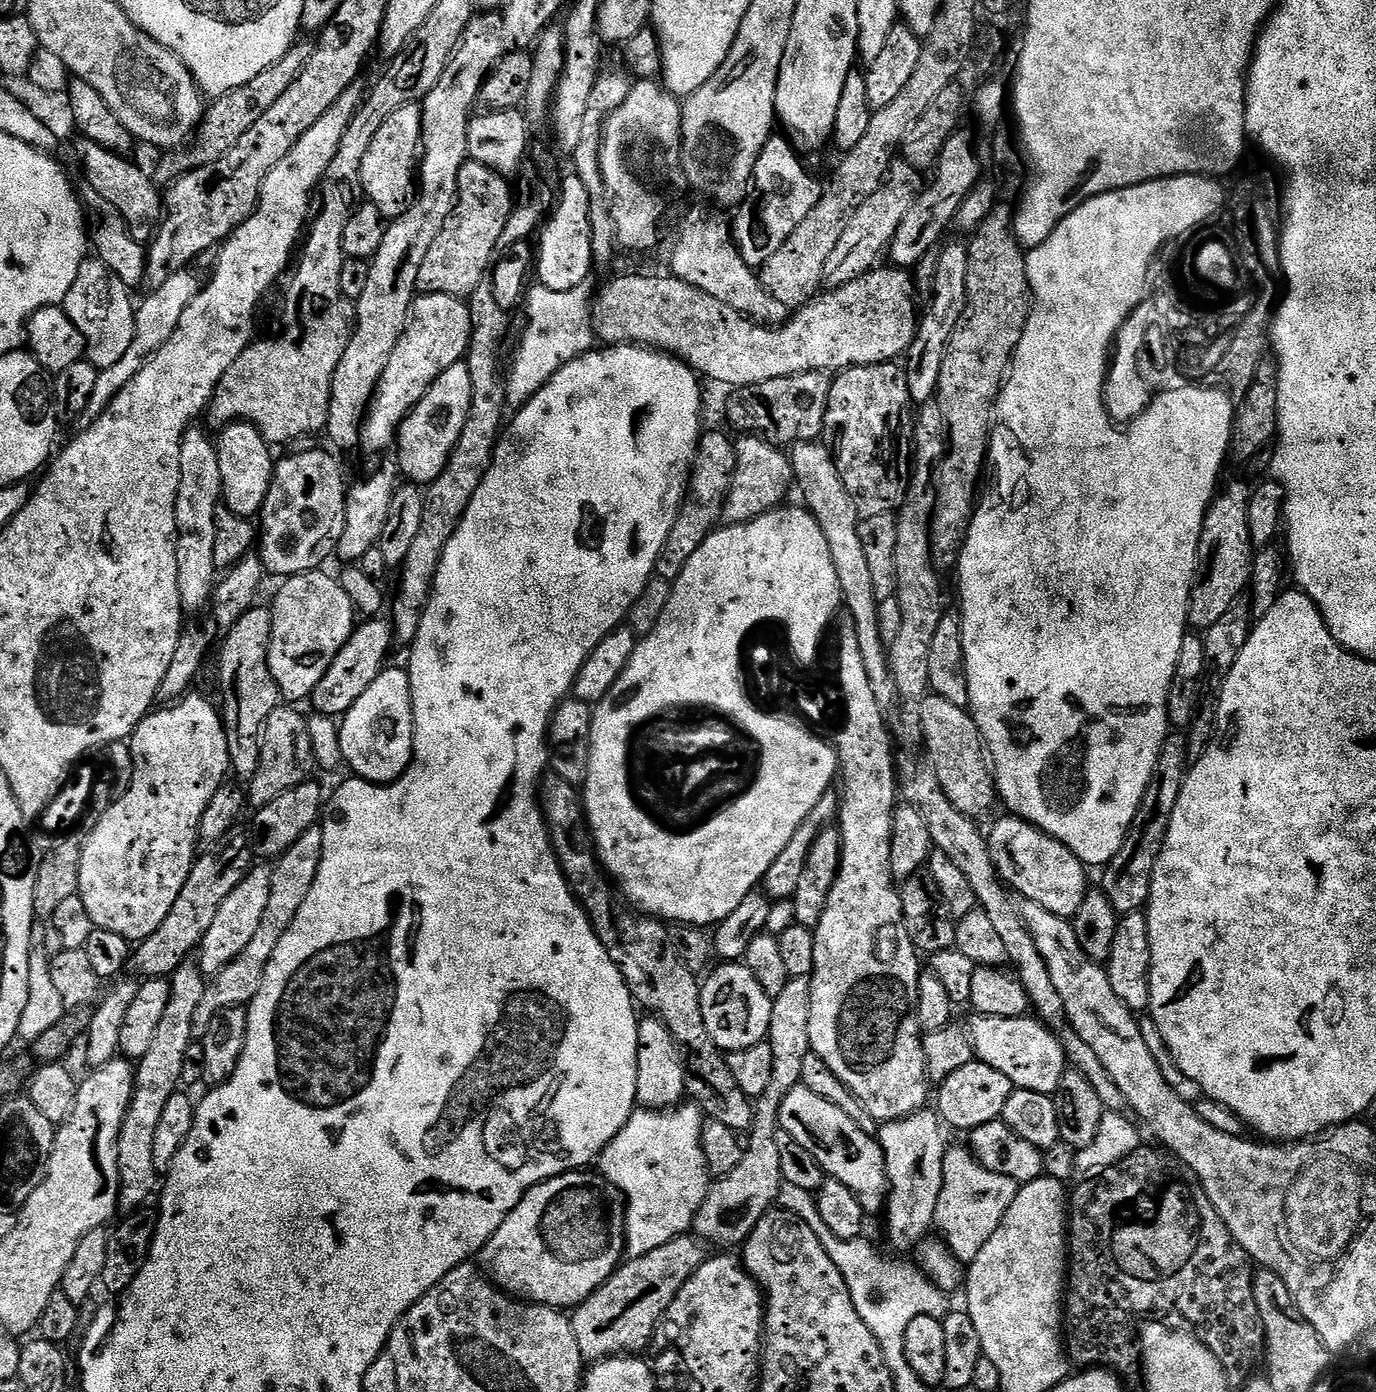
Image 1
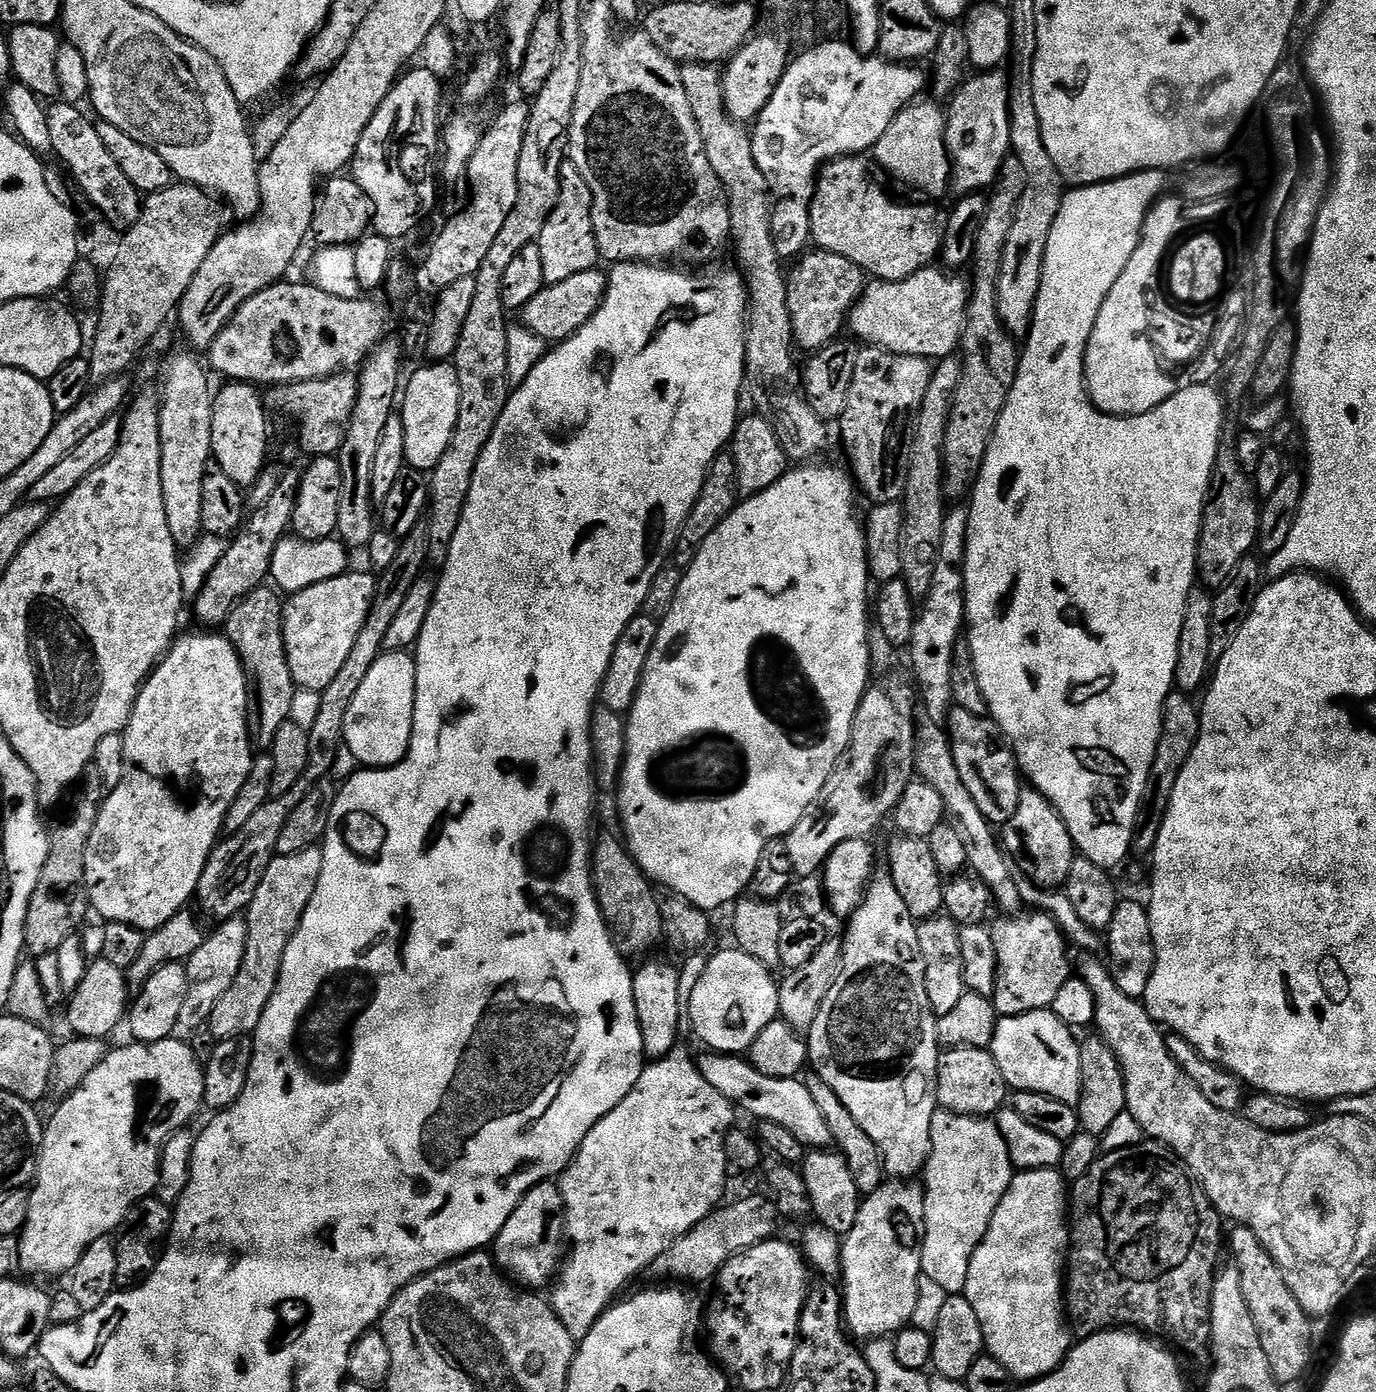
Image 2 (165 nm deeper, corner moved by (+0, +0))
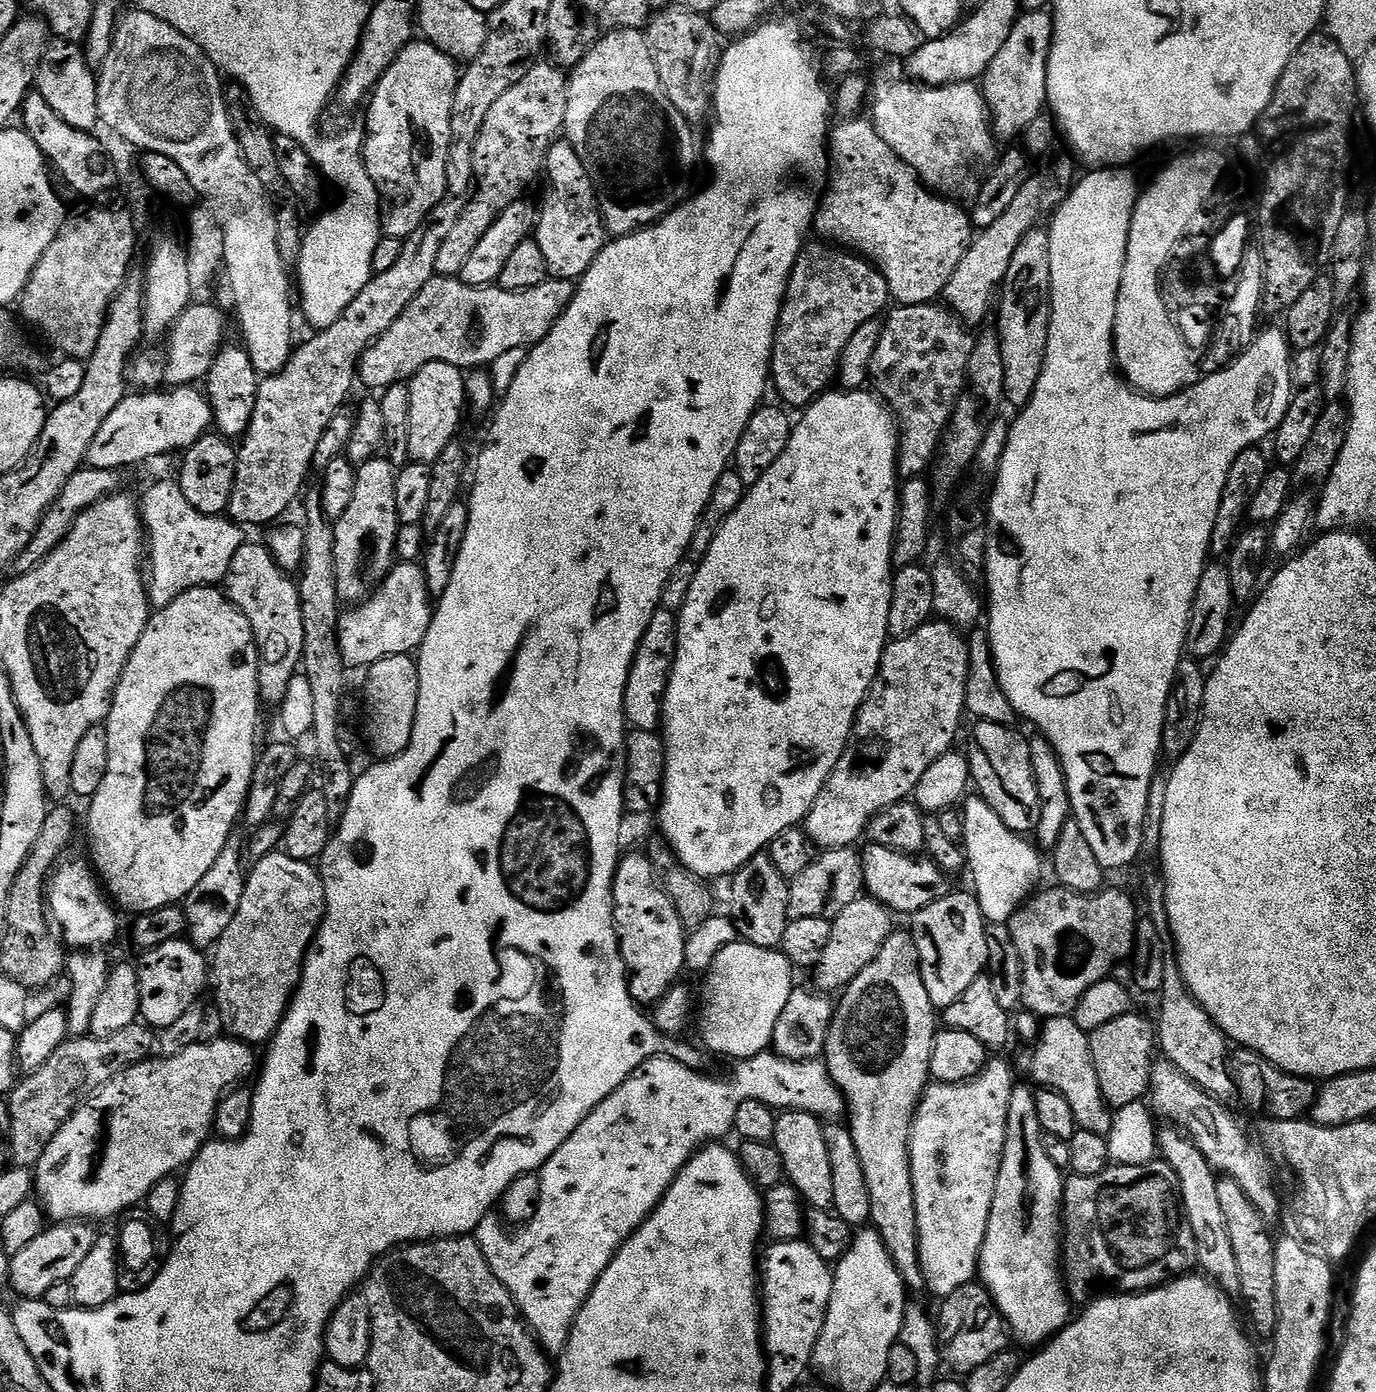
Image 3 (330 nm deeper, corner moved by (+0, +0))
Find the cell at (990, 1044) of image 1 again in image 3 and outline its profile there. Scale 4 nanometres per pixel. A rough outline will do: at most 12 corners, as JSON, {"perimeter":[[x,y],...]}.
{"perimeter":[[1072,1016],[1043,1021],[1033,1085],[1061,1092],[1079,1130],[1107,1136],[1089,1033]]}

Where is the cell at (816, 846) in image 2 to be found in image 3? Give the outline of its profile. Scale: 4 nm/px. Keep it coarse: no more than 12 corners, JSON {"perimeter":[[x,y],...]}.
{"perimeter":[[892,640],[802,821],[851,848],[965,719],[968,641]]}

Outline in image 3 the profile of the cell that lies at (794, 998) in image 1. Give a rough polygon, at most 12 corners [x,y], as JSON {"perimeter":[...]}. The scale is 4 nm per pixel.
{"perimeter":[[876,900],[850,902],[832,921],[814,969],[836,994],[858,978],[886,938],[893,913]]}

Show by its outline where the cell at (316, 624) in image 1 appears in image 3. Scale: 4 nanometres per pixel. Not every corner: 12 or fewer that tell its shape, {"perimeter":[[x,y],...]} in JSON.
{"perimeter":[[393,563],[341,615],[349,669],[415,653],[434,599],[419,563]]}

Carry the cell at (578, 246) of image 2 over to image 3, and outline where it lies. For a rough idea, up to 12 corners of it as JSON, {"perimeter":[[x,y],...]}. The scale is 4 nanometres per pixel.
{"perimeter":[[548,147],[534,238],[549,277],[576,282],[606,243],[578,150]]}

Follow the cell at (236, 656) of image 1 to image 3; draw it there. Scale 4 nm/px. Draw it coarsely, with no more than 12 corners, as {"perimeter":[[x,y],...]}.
{"perimeter":[[264,542],[222,581],[260,651],[258,686],[278,706],[301,671],[297,581]]}

